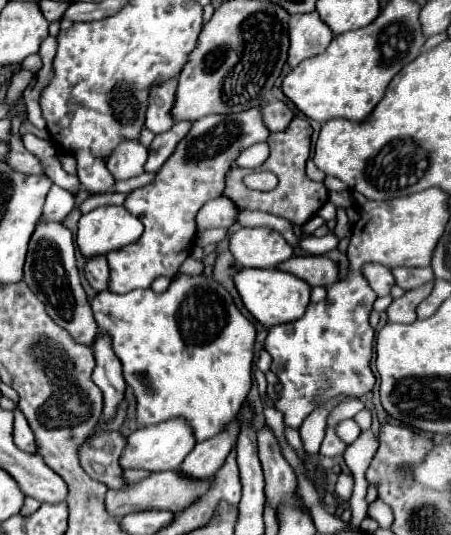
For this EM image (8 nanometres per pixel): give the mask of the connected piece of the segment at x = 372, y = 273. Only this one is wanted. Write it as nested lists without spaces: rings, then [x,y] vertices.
[[[366,263],[362,267],[362,275],[366,277],[366,281],[370,283],[370,287],[382,297],[390,293],[390,287],[394,285],[394,277],[390,273],[388,267],[382,267],[378,263]]]

